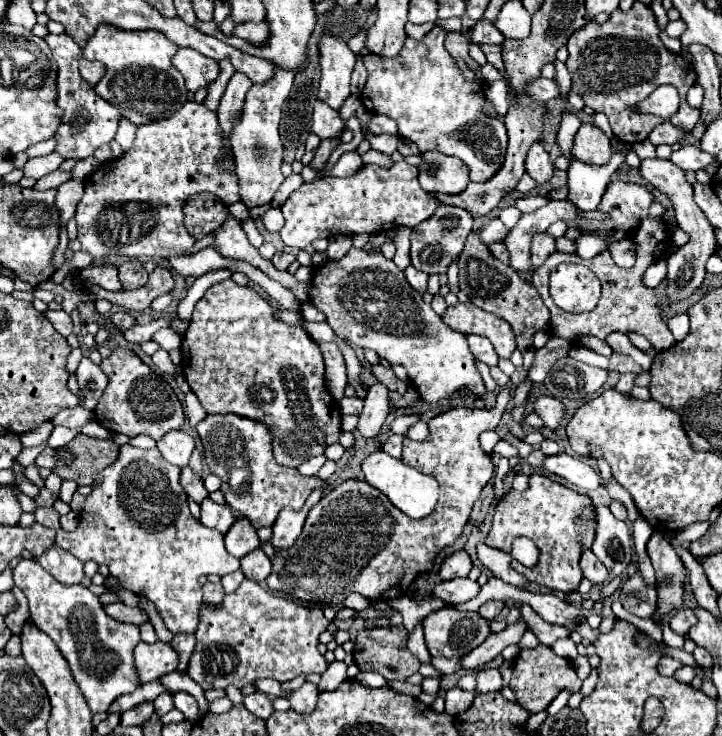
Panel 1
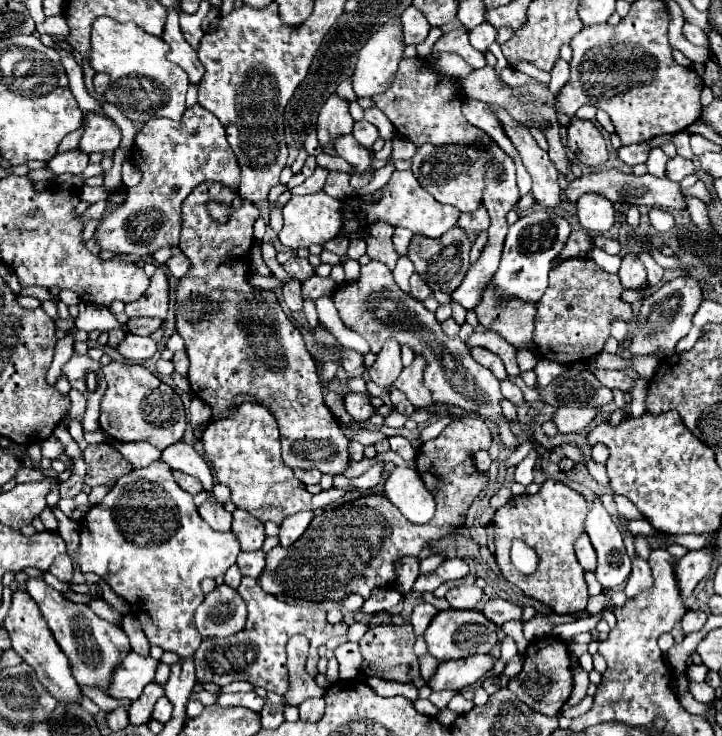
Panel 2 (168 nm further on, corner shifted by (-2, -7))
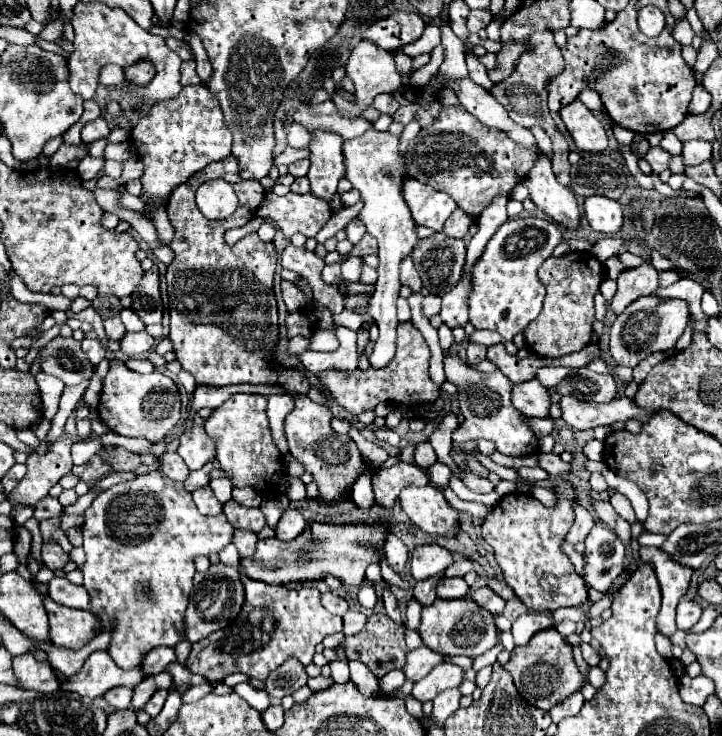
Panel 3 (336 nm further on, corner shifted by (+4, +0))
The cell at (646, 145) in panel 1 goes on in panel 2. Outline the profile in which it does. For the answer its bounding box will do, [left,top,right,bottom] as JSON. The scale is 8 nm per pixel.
[645,148,668,177]

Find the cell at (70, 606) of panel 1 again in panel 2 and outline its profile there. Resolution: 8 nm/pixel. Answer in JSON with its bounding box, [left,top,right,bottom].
[26,578,130,694]

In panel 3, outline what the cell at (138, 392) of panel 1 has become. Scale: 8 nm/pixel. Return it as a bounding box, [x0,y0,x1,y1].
[98,359,180,441]

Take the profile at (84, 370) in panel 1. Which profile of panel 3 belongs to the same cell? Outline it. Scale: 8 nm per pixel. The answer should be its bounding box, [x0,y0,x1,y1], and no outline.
[38,337,94,385]

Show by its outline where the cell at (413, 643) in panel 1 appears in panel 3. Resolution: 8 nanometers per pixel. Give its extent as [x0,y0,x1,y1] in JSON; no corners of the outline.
[414,577,438,607]

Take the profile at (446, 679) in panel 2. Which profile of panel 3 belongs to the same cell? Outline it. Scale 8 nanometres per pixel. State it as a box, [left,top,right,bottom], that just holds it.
[402,647,442,681]

